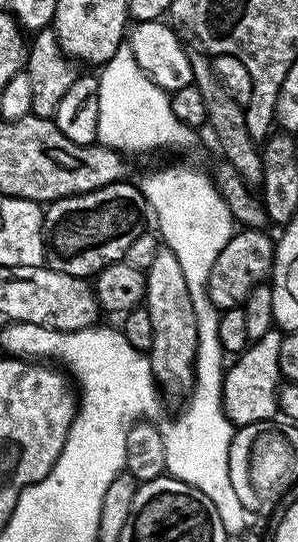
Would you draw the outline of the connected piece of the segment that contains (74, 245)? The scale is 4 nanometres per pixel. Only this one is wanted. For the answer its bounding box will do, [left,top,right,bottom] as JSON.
[43,180,147,279]

